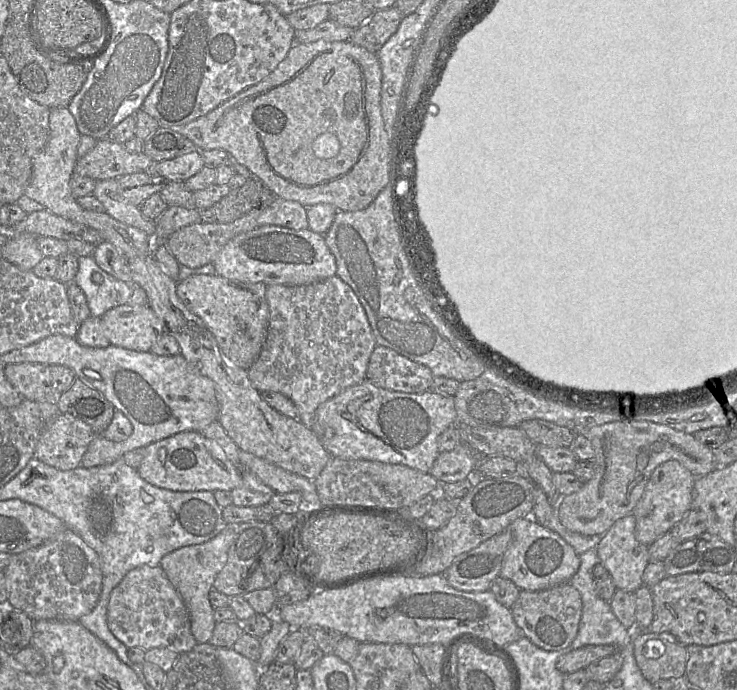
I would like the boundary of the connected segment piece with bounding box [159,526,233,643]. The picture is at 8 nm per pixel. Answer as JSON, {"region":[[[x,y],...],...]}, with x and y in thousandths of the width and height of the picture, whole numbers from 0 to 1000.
{"region":[[[308,762],[284,784],[246,793],[225,803],[216,820],[247,867],[258,893],[259,916],[267,932],[282,932],[288,923],[293,899],[290,883],[284,870],[294,832],[303,825],[309,810],[309,797],[316,784],[316,762]]]}

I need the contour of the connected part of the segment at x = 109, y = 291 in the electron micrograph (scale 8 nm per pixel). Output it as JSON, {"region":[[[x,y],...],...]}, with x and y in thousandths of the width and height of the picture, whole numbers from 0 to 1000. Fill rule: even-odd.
{"region":[[[106,371],[102,410],[113,423],[122,454],[136,461],[148,448],[168,442],[179,426],[179,412],[164,407],[136,388],[126,372]],[[126,396],[140,401],[137,412],[125,407]]]}

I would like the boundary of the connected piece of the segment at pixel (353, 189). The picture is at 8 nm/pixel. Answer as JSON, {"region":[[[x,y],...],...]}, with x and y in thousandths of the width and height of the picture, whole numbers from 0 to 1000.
{"region":[[[478,59],[402,61],[377,96],[351,120],[326,133],[285,164],[252,181],[232,184],[232,187],[258,201],[271,219],[300,216],[309,220],[332,241],[345,258],[353,261],[383,288],[402,291],[414,301],[442,294],[453,299],[459,306],[487,306],[498,301],[528,262],[535,265],[531,209],[517,165],[517,125],[518,101],[512,77],[505,77]]]}

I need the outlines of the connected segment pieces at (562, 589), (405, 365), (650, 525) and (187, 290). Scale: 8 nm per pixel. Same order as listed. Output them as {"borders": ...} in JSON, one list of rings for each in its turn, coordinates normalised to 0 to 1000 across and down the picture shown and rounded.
{"borders":[[[[767,843],[731,857],[707,855],[693,880],[695,893],[712,920],[727,936],[742,943],[771,939],[780,926],[790,894],[790,868],[786,857]]],[[[510,501],[506,507],[495,549],[510,559],[545,570],[575,570],[589,549],[585,538],[536,509]]],[[[917,667],[905,668],[887,681],[870,723],[858,741],[863,754],[862,777],[867,787],[882,791],[940,736],[943,696],[944,691]]],[[[265,397],[240,409],[239,425],[251,445],[267,457],[292,488],[304,517],[319,530],[336,536],[358,500],[365,443],[358,410],[334,410],[294,399]]]]}

